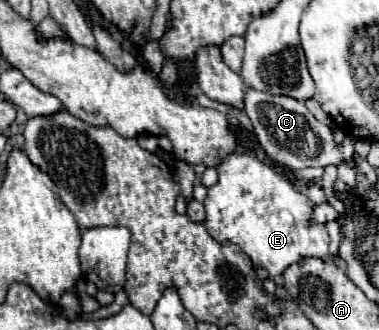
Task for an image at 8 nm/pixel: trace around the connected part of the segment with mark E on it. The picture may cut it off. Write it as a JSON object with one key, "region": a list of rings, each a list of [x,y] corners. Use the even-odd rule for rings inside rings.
{"region":[[[233,153],[223,159],[223,163],[217,167],[217,171],[219,171],[219,183],[209,187],[209,193],[203,201],[205,211],[207,211],[207,219],[203,225],[207,227],[209,235],[215,241],[219,241],[219,243],[231,241],[231,243],[239,245],[251,257],[255,267],[263,267],[269,271],[269,279],[273,279],[277,285],[283,285],[283,271],[291,263],[297,263],[305,257],[319,257],[319,259],[329,257],[327,227],[309,223],[313,205],[309,203],[309,199],[305,195],[297,193],[287,179],[279,177],[269,165],[261,163],[255,155]]]}

